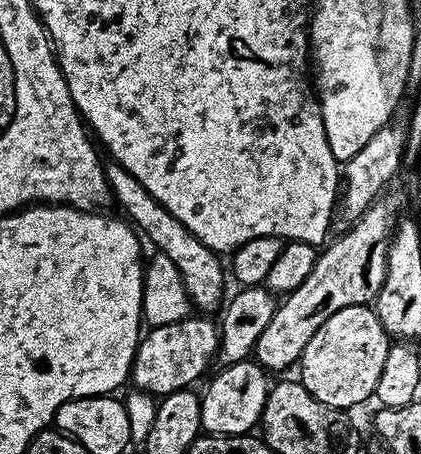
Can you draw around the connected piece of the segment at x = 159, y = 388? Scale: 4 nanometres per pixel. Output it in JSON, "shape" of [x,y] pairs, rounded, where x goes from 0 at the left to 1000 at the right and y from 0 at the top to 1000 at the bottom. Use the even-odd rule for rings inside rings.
{"shape":[[[454,692],[437,705],[420,705],[406,714],[392,714],[378,722],[356,722],[330,747],[328,769],[318,782],[318,795],[309,808],[309,837],[316,852],[333,863],[354,863],[368,877],[382,877],[409,868],[430,855],[449,855],[468,848],[468,837],[480,826],[492,826],[489,808],[501,800],[511,800],[518,782],[518,753],[523,747],[523,722],[515,711],[508,714],[506,703],[492,700],[480,692]]]}

